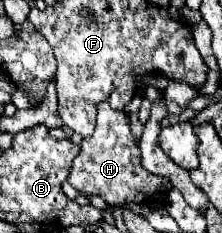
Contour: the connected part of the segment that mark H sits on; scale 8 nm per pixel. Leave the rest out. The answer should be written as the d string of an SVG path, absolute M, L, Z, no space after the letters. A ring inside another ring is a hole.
M106 102L98 104L96 130L90 138L84 138L80 154L74 158L70 168L68 180L78 192L100 196L110 206L122 206L124 202L146 204L154 200L154 196L166 194L172 188L170 180L146 172L146 168L140 164L140 146L132 136L128 116L124 112L114 112Z

